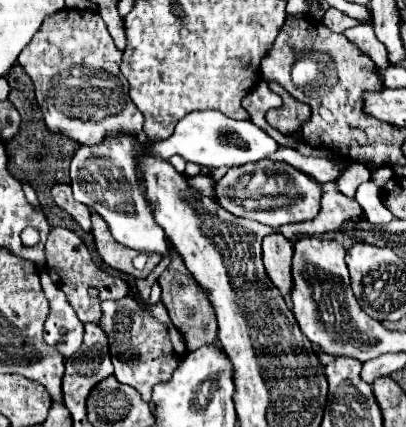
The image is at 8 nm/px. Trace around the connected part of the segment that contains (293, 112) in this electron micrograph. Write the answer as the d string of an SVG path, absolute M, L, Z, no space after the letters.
M268 84L272 88L272 92L276 92L278 96L282 96L282 106L280 108L274 108L274 110L268 110L266 114L266 120L270 122L272 128L276 128L278 132L300 132L300 126L302 122L306 122L310 118L310 106L304 104L304 102L296 102L294 96L290 96L280 84Z

